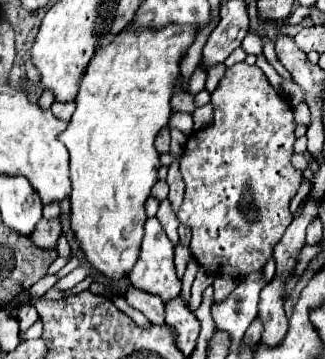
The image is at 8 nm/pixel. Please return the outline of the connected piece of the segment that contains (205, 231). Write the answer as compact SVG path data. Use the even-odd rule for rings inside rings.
M235 63L229 67L211 93L213 121L189 135L183 157L181 175L185 181L183 205L177 211L177 219L191 227L191 253L201 267L215 275L231 275L243 279L247 273L257 273L271 259L271 249L285 233L293 215L289 203L301 185L301 171L291 165L295 143L295 119L289 101L267 81L265 73L257 65Z

